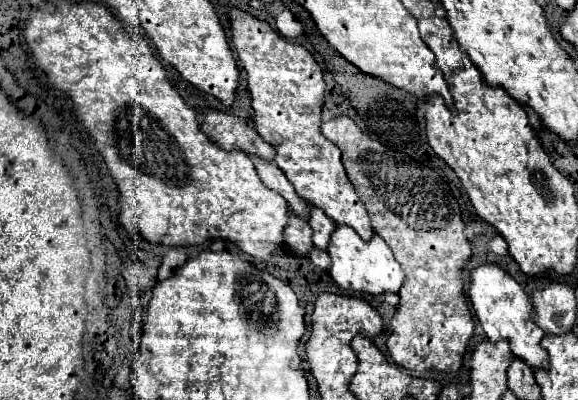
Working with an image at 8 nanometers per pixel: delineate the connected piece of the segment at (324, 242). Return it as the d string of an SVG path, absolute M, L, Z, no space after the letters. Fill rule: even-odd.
M311 208L309 226L313 228L313 244L315 244L315 248L319 248L319 250L325 252L327 246L329 246L329 238L331 238L331 234L333 234L333 230L337 228L335 222L333 222L331 218L327 218L323 210Z

